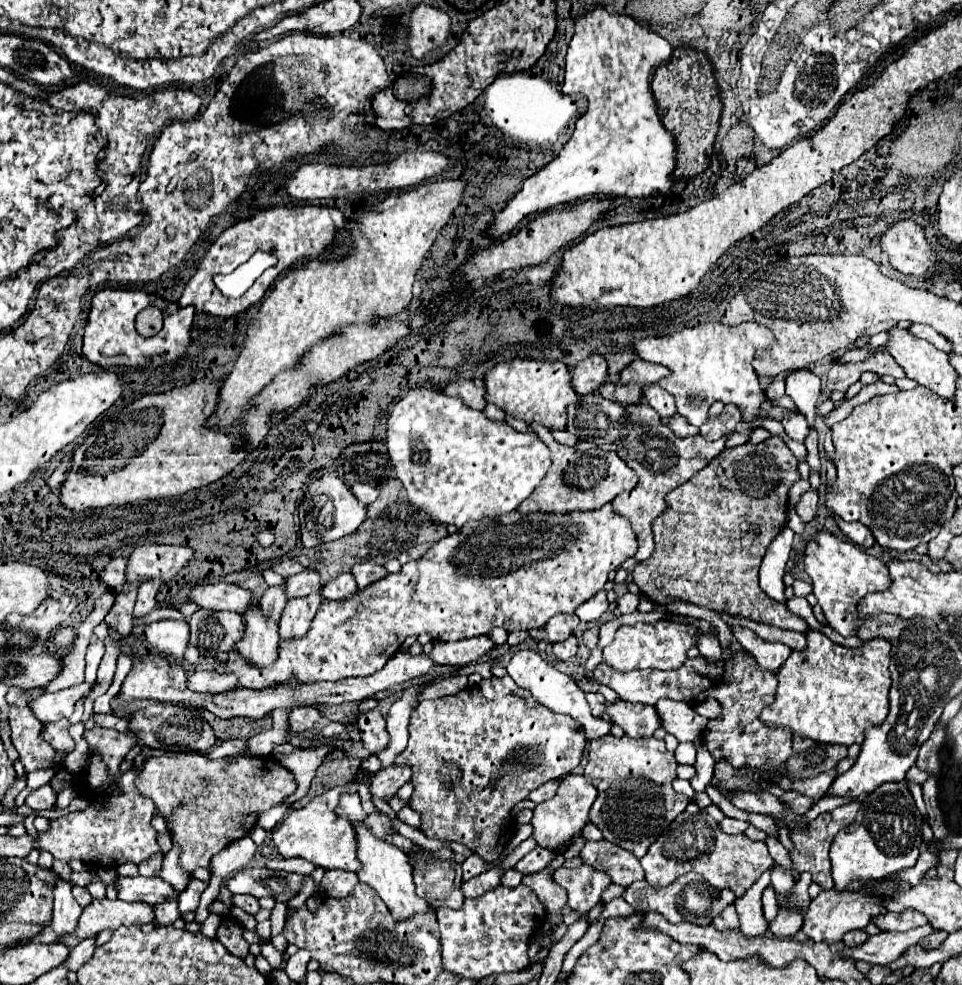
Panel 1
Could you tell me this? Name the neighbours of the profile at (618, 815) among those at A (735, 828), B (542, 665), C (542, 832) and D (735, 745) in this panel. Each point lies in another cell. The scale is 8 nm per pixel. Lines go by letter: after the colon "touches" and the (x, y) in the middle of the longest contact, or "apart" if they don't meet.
A: apart
B: touches (599, 737)
C: touches (596, 794)
D: apart

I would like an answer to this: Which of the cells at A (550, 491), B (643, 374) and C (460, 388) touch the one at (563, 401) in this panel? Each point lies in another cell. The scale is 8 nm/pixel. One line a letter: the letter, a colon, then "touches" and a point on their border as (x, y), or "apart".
A: touches (541, 425)
B: apart
C: touches (485, 395)

